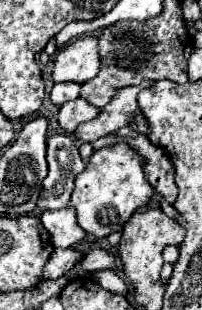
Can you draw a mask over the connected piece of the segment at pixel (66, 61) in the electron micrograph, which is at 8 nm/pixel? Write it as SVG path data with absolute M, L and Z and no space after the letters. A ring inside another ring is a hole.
M87 35L65 45L53 59L53 83L85 83L99 73L97 37Z

